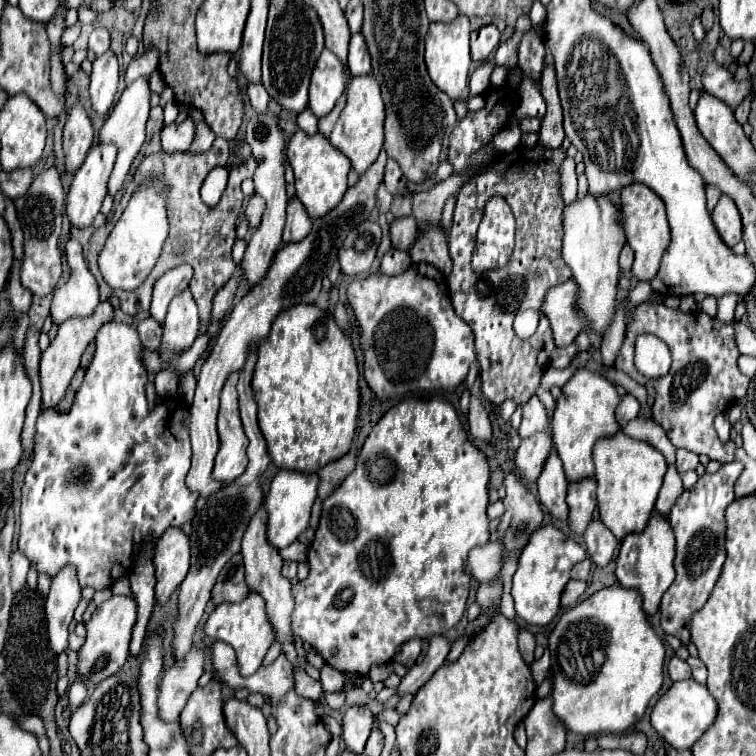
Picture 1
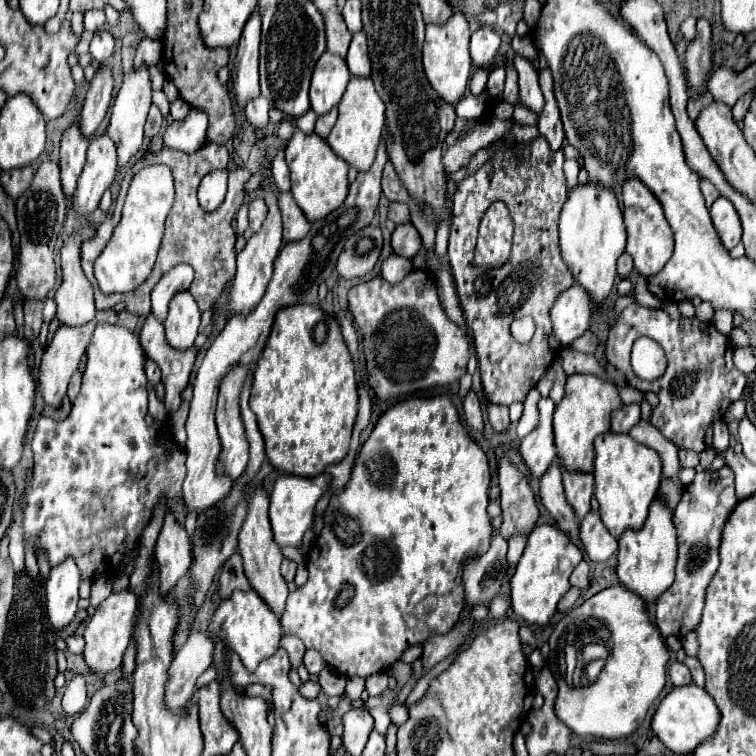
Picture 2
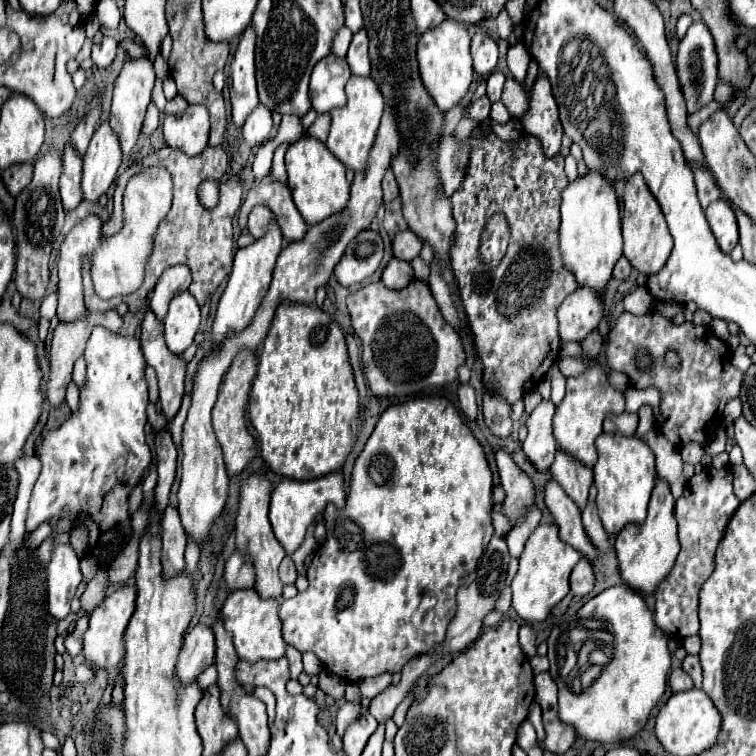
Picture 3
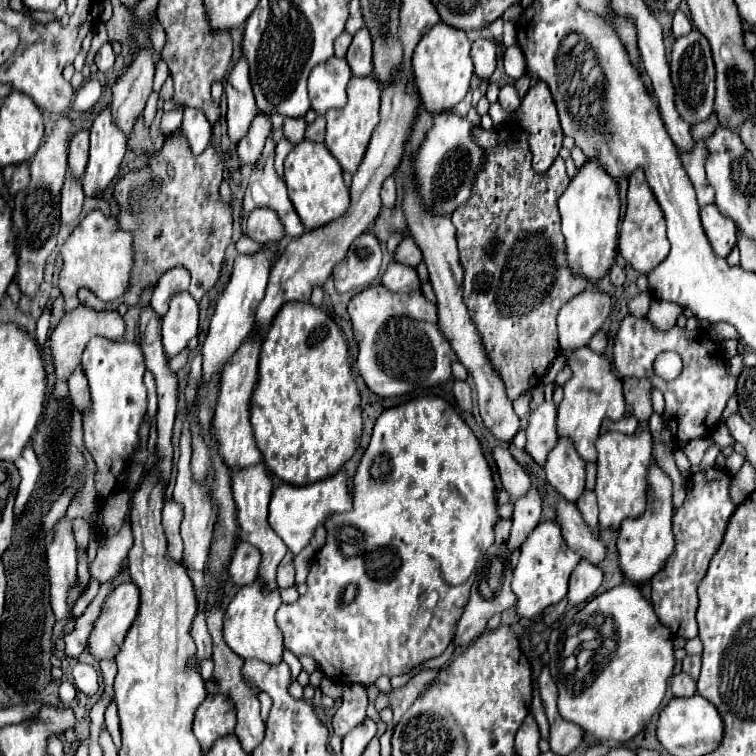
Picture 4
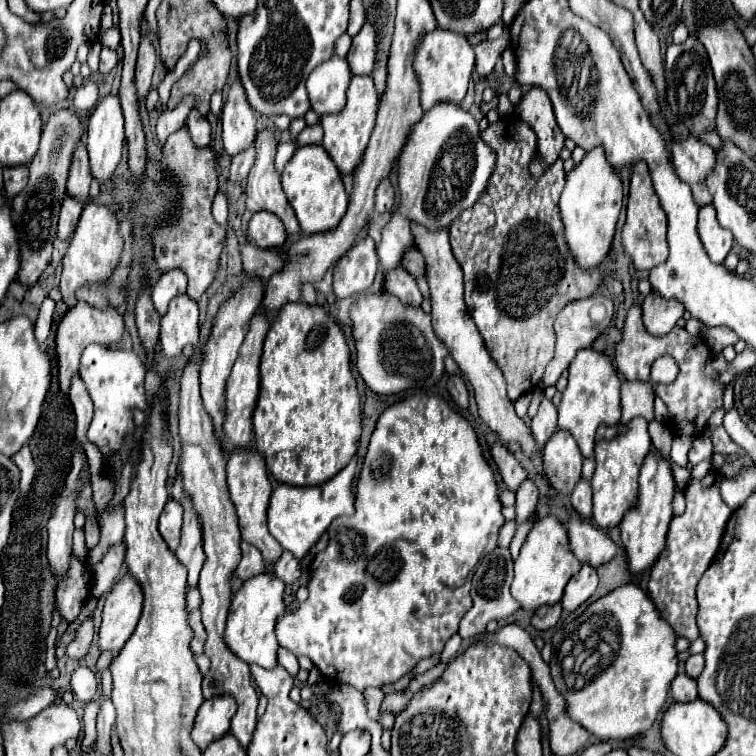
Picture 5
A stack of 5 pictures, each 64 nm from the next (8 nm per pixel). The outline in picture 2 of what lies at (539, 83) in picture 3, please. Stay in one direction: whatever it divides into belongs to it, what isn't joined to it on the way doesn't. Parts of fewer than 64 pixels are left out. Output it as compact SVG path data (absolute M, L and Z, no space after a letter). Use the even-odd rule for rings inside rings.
M548 68L540 70L538 78L540 78L540 90L542 90L542 96L544 96L544 108L538 114L536 128L538 128L540 136L544 136L548 140L550 148L558 150L562 146L562 140L564 140L564 130L562 130L560 112L558 112L554 88L552 88L552 76L550 76Z

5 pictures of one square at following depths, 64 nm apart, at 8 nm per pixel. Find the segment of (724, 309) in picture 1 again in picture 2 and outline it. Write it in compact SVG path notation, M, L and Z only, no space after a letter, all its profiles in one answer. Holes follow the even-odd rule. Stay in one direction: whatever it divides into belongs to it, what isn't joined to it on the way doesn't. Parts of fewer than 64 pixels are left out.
M716 312L712 324L714 324L714 328L718 328L722 334L730 336L730 332L732 332L732 314L730 314L730 312Z

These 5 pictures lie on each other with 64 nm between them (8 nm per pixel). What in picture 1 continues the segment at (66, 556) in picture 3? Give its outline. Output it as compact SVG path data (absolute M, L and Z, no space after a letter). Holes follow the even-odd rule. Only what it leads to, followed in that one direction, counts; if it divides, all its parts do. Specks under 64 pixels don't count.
M68 564L52 578L50 592L46 596L48 638L56 654L68 648L68 624L72 622L72 616L80 598L82 596L80 596L80 584L76 578L76 568Z

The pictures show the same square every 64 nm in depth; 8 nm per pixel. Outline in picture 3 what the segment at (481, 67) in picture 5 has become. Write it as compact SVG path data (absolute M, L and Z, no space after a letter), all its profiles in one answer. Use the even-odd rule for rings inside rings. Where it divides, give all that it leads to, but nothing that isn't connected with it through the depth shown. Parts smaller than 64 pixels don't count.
M484 32L472 36L472 58L474 70L480 76L490 76L496 70L498 62L498 44Z

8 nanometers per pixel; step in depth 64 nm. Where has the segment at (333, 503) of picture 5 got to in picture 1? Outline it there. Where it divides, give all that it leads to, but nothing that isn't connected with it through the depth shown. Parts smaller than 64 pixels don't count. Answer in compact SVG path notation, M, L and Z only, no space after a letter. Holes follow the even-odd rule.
M280 470L274 476L264 504L266 504L266 510L268 510L268 538L278 550L296 542L298 536L308 528L310 510L316 502L318 484L320 484L318 474L302 474L302 472L292 472L292 470Z

